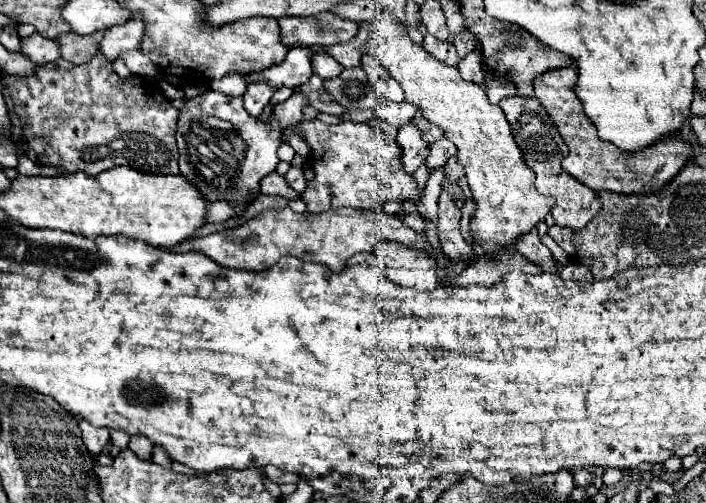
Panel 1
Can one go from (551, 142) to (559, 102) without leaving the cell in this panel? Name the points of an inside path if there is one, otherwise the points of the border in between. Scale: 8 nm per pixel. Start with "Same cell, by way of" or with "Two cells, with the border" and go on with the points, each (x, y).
Two cells, with the border (540, 101), (543, 104), (544, 110), (547, 110), (548, 116), (551, 116), (551, 119), (558, 127), (559, 133), (566, 143), (567, 155)

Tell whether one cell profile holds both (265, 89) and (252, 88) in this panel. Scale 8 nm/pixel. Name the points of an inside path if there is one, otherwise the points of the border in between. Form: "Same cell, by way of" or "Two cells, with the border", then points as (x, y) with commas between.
Same cell, by way of (259, 91)

